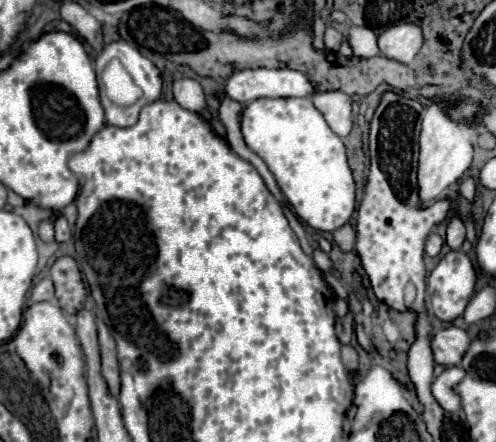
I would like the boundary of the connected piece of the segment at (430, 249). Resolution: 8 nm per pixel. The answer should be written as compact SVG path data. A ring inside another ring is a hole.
M432 232L432 234L428 236L428 240L426 240L426 254L428 254L428 256L438 256L438 252L442 250L442 244L444 244L442 236L436 234L436 232Z

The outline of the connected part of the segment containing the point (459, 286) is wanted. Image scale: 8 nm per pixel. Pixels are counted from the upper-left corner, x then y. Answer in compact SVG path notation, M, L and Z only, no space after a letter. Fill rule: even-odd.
M450 250L428 276L430 312L440 320L462 316L476 286L476 270L462 250Z

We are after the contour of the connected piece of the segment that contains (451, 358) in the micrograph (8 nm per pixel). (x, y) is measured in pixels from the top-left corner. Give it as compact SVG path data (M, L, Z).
M456 326L436 330L430 338L434 362L442 366L456 366L462 360L468 346L470 346L470 336Z

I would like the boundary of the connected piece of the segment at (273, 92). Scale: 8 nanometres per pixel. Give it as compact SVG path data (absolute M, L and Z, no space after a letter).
M238 70L226 82L226 96L248 104L256 98L290 98L290 96L312 96L316 90L312 82L298 70Z

